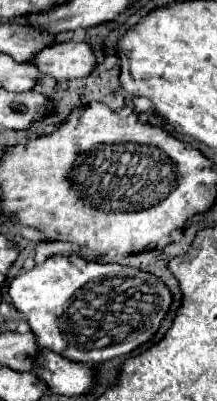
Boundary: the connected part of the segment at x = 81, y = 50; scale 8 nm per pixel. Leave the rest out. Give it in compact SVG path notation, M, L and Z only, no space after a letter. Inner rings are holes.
M63 42L53 44L51 48L45 48L31 60L33 64L39 64L39 72L59 78L59 80L71 80L71 78L85 78L95 68L95 54L87 42Z

